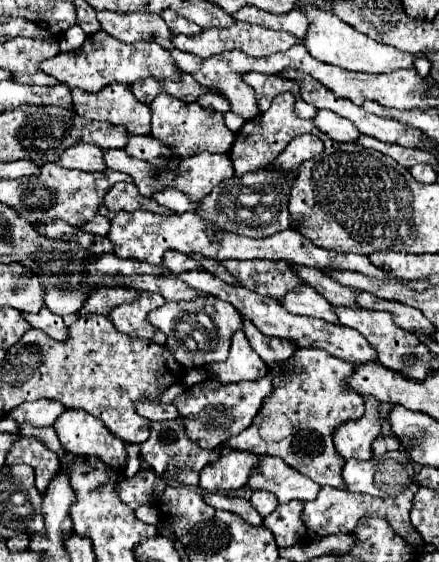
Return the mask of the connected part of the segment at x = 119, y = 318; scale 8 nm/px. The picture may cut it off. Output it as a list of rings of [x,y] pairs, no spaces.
[[[139,292],[139,296],[133,302],[113,308],[109,312],[109,318],[115,324],[115,328],[127,336],[147,338],[151,342],[165,344],[165,336],[147,322],[147,314],[163,304],[165,304],[163,296],[153,292]]]

